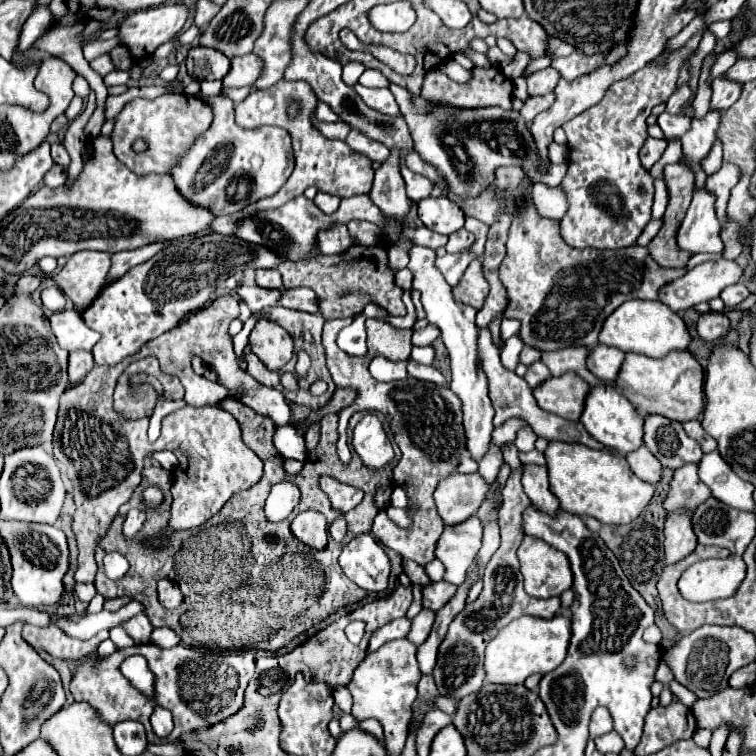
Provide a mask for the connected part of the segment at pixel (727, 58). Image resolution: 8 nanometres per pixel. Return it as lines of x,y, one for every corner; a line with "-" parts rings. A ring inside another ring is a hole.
725,50
725,52
721,52
719,58
717,58
717,62
715,62
715,66
711,68
711,80
717,78
719,74
723,74
727,68
731,68
731,66
735,64
735,60
737,60
735,50

